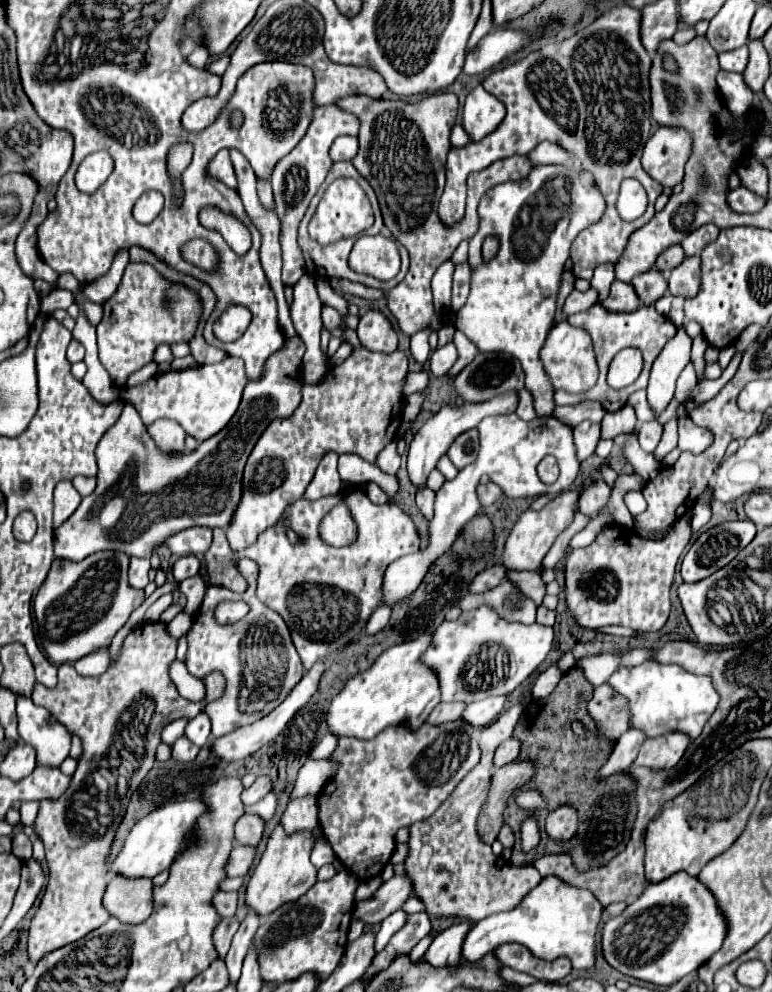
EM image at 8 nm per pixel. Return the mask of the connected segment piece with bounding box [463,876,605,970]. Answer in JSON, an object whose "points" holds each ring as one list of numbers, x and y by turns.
{"points":[[545,876,513,910,487,916,477,922,463,944,463,958,469,962,481,960,487,952,497,950,505,942,517,942,529,948,537,958,551,962,553,958,569,958,575,970,589,970,595,966,595,936,603,916,603,904,593,898,591,890,569,886,561,878]]}

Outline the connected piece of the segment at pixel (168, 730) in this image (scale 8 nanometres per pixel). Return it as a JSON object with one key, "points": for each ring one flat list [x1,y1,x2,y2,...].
{"points":[[177,718,177,720,169,722,169,724,163,728,163,732,161,732,161,740,163,740,165,744,173,744,177,738,181,738,181,736,185,734,187,722,189,722,187,718]]}

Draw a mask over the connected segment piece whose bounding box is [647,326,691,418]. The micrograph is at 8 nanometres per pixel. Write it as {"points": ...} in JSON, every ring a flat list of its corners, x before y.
{"points":[[683,326,677,328,677,334,665,344,661,354,655,358,651,368,651,378,647,386,647,402,655,414,655,418,661,416,661,412,667,410,669,402,673,400,675,382,687,362,691,352,691,338,685,332]]}

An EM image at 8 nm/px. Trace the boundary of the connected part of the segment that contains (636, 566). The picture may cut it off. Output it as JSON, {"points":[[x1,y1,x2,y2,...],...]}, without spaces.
{"points":[[683,515,674,525,674,530,661,542,649,542,643,540,635,530,613,524,607,530,603,530,597,540,579,550,569,550,567,562,565,562,565,594,567,594,567,606,575,620,583,628,603,628,603,626,625,626,633,628,637,632,655,632,661,630,663,624,669,618,669,592,673,586,675,566,679,562,679,556,687,542,691,540,691,517]]}

